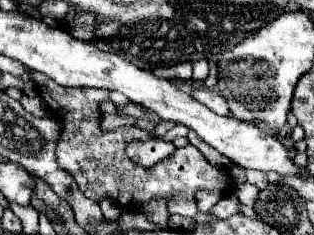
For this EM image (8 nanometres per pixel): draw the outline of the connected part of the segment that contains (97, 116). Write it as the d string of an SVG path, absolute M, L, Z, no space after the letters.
M35 70L31 72L31 78L37 84L41 100L57 118L63 120L63 126L65 126L55 148L57 164L75 178L79 190L89 200L101 202L109 198L125 206L127 210L143 210L145 204L149 204L153 198L165 198L169 214L195 218L199 212L195 192L199 188L217 190L217 192L227 192L231 188L233 180L227 174L227 170L221 170L219 166L209 164L203 158L203 154L191 144L177 148L169 158L151 167L151 170L133 164L133 160L129 160L129 156L125 154L127 144L135 140L149 140L151 132L133 128L133 126L103 130L101 128L103 112L99 110L99 104L109 98L109 90L65 88Z

